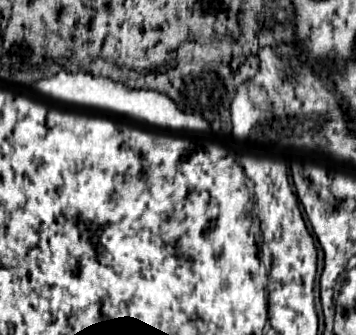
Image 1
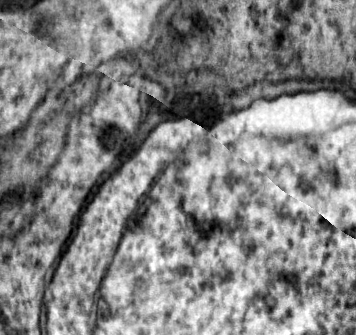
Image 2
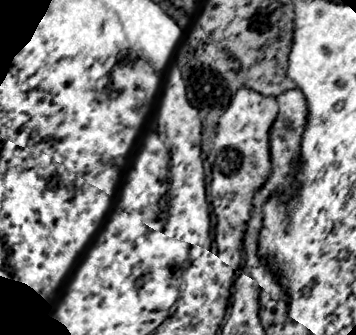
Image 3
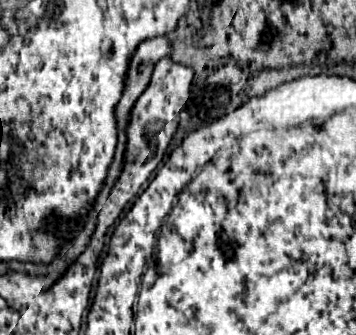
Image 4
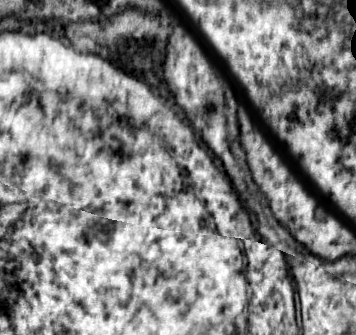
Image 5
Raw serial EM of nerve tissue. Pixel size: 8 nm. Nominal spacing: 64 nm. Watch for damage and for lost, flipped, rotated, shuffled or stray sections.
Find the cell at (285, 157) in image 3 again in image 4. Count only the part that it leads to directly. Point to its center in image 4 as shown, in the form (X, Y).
(139, 68)

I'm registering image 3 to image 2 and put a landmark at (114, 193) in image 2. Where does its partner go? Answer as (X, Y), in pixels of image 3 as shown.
(196, 203)

